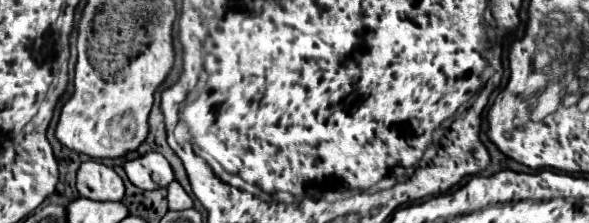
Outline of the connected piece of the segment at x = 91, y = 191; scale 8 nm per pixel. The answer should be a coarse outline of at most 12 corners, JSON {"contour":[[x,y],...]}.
{"contour":[[96,160],[78,168],[76,188],[92,200],[122,200],[124,182]]}

